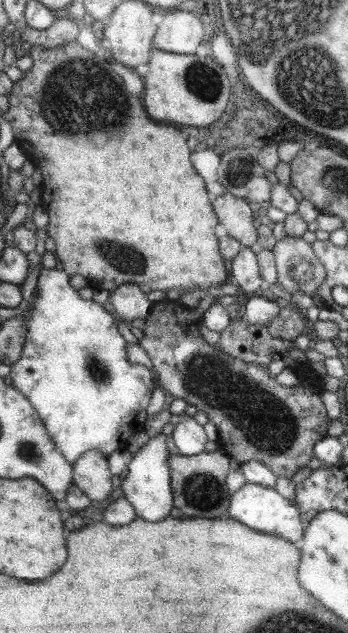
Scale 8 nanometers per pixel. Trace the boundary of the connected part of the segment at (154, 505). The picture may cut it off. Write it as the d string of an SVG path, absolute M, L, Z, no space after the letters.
M161 433L153 439L149 439L138 452L132 454L131 462L120 476L119 495L125 497L135 508L138 517L151 523L165 519L174 507L173 477L171 477L170 467L171 453L167 446L167 438L167 435Z

